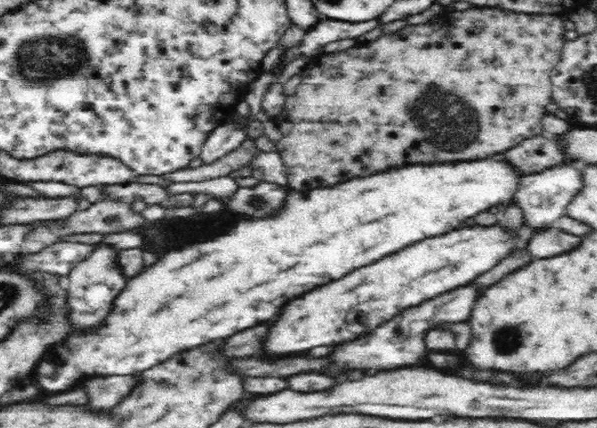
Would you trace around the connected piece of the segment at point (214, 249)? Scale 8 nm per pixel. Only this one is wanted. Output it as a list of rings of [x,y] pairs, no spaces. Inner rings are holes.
[[[488,157],[488,159],[476,159],[476,161],[456,161],[456,163],[432,163],[432,165],[426,165],[426,163],[416,163],[416,165],[404,165],[404,167],[398,167],[398,165],[386,168],[378,173],[373,173],[367,176],[353,177],[335,184],[320,187],[316,186],[316,189],[310,189],[310,191],[288,191],[282,207],[274,210],[272,215],[264,217],[264,219],[242,219],[234,225],[234,229],[228,233],[228,235],[220,235],[212,241],[204,241],[204,243],[198,243],[198,245],[192,245],[192,247],[186,247],[186,249],[180,249],[180,251],[174,251],[174,253],[166,253],[156,265],[152,265],[150,269],[146,269],[146,273],[142,273],[142,277],[136,277],[134,281],[130,281],[126,285],[126,289],[120,293],[120,297],[116,299],[116,307],[112,311],[112,315],[108,317],[106,325],[102,325],[100,329],[96,329],[94,333],[88,333],[88,335],[70,335],[70,341],[68,345],[64,347],[64,351],[60,349],[58,355],[62,357],[64,363],[40,363],[38,365],[38,381],[42,383],[42,387],[48,391],[48,393],[62,393],[62,391],[68,391],[82,375],[134,375],[134,373],[142,373],[166,359],[170,359],[170,355],[174,353],[182,353],[182,351],[188,351],[188,349],[194,349],[194,347],[200,347],[200,345],[206,345],[206,341],[216,341],[216,339],[224,339],[224,337],[230,337],[238,331],[244,331],[244,329],[250,329],[250,327],[256,327],[258,323],[262,321],[268,321],[274,317],[274,313],[278,313],[278,309],[290,301],[292,297],[296,295],[302,295],[306,291],[310,291],[312,287],[318,287],[318,285],[326,285],[330,281],[336,281],[348,273],[352,273],[354,269],[360,269],[364,265],[370,265],[374,261],[378,261],[380,257],[386,257],[386,255],[392,255],[412,243],[418,243],[422,239],[430,239],[430,237],[436,237],[440,233],[448,233],[448,231],[454,231],[458,229],[466,219],[474,217],[476,213],[480,211],[488,211],[490,207],[496,207],[498,203],[506,203],[510,199],[514,199],[516,191],[520,189],[520,183],[522,183],[522,173],[518,167],[514,167],[510,161],[506,159],[500,159],[500,157]]]

